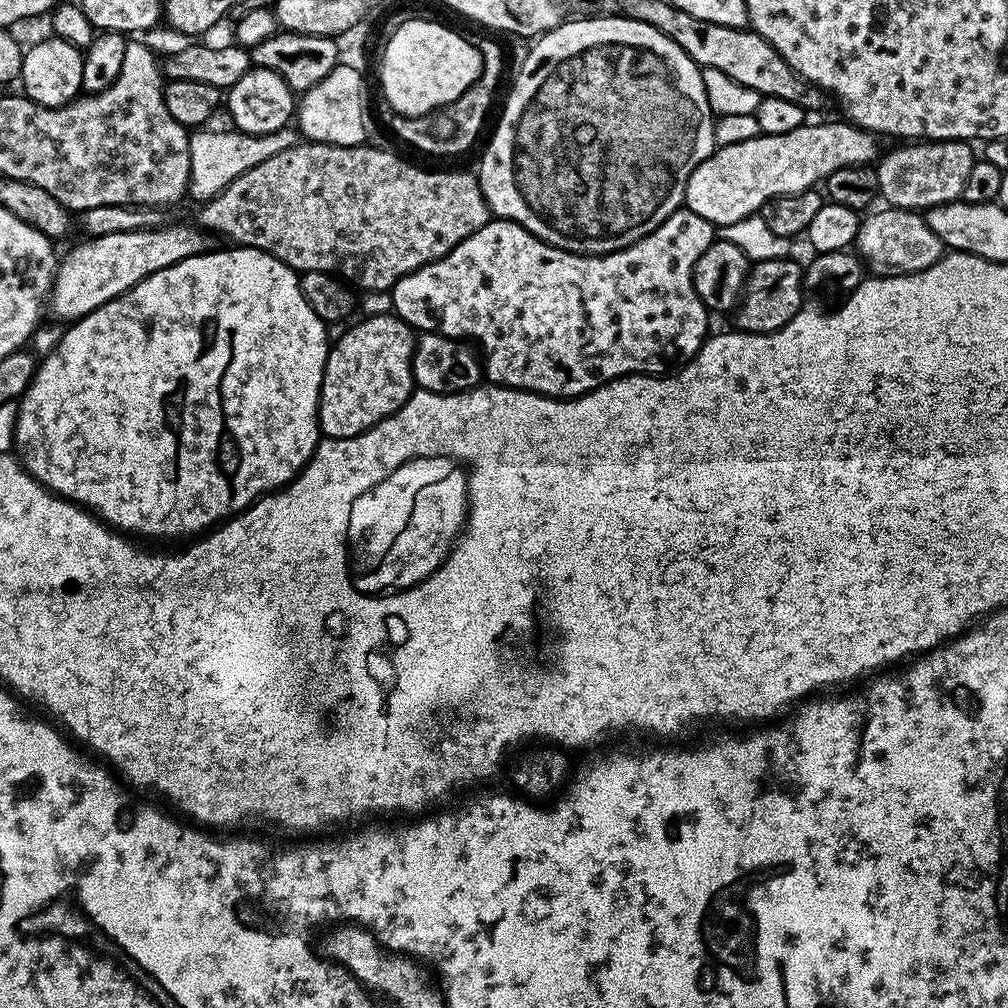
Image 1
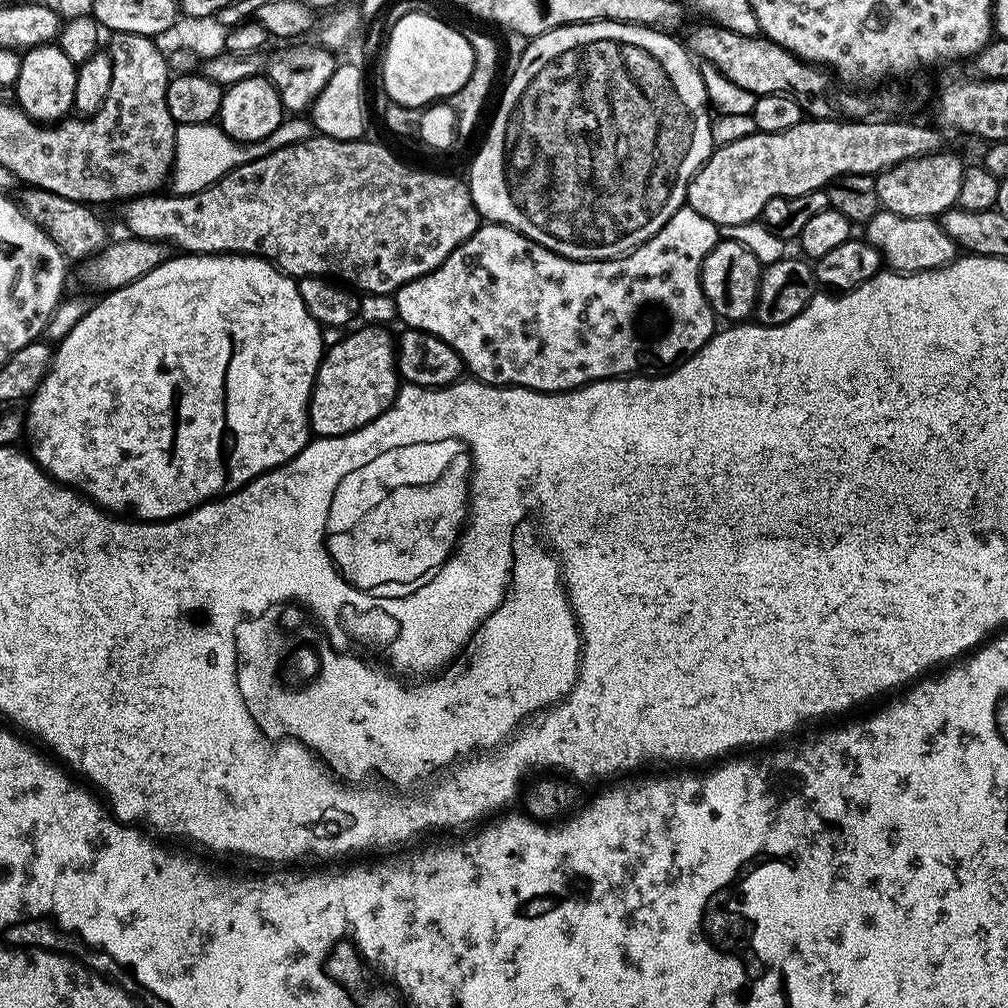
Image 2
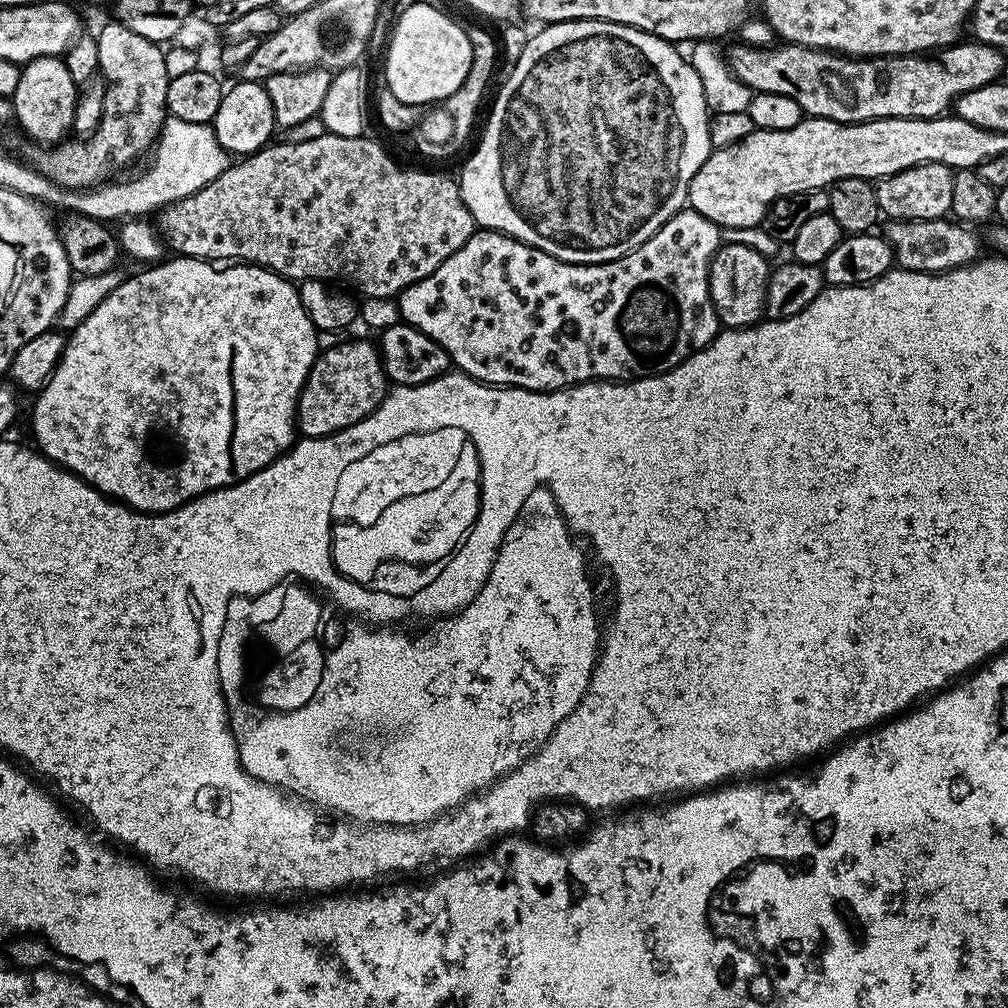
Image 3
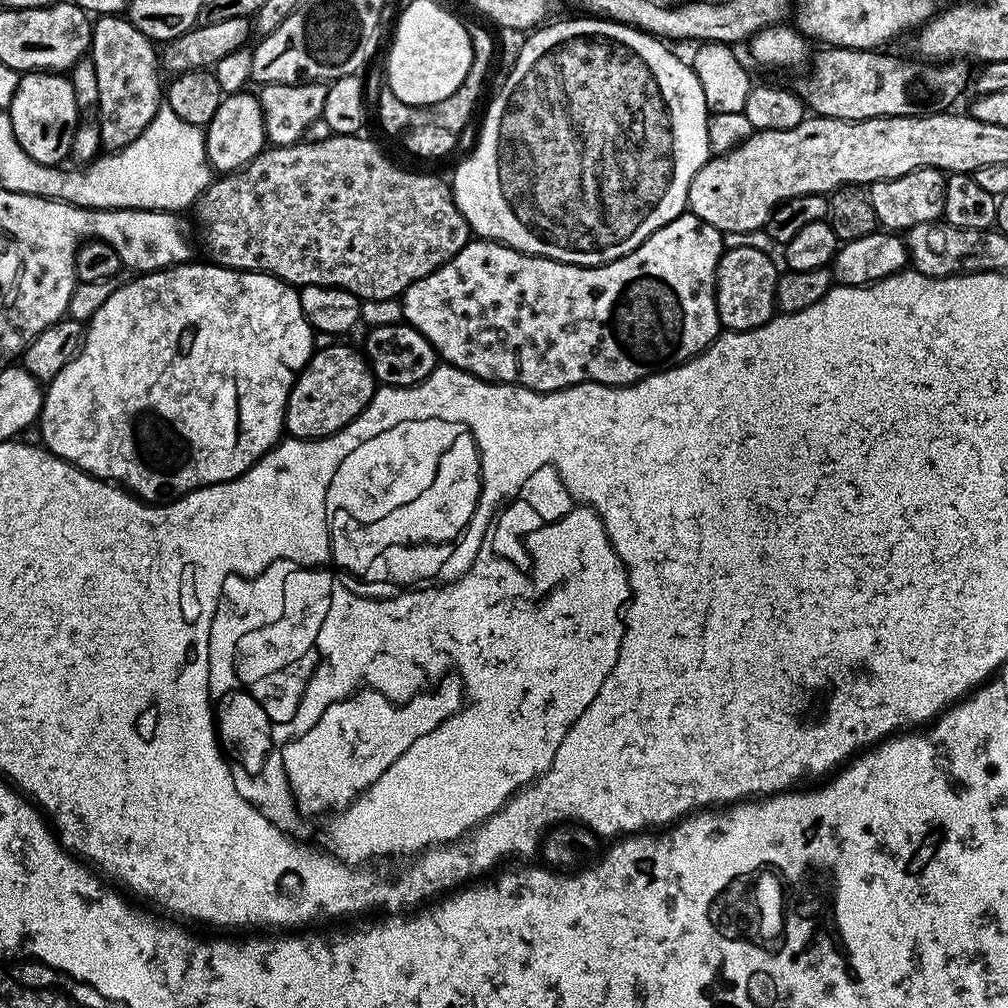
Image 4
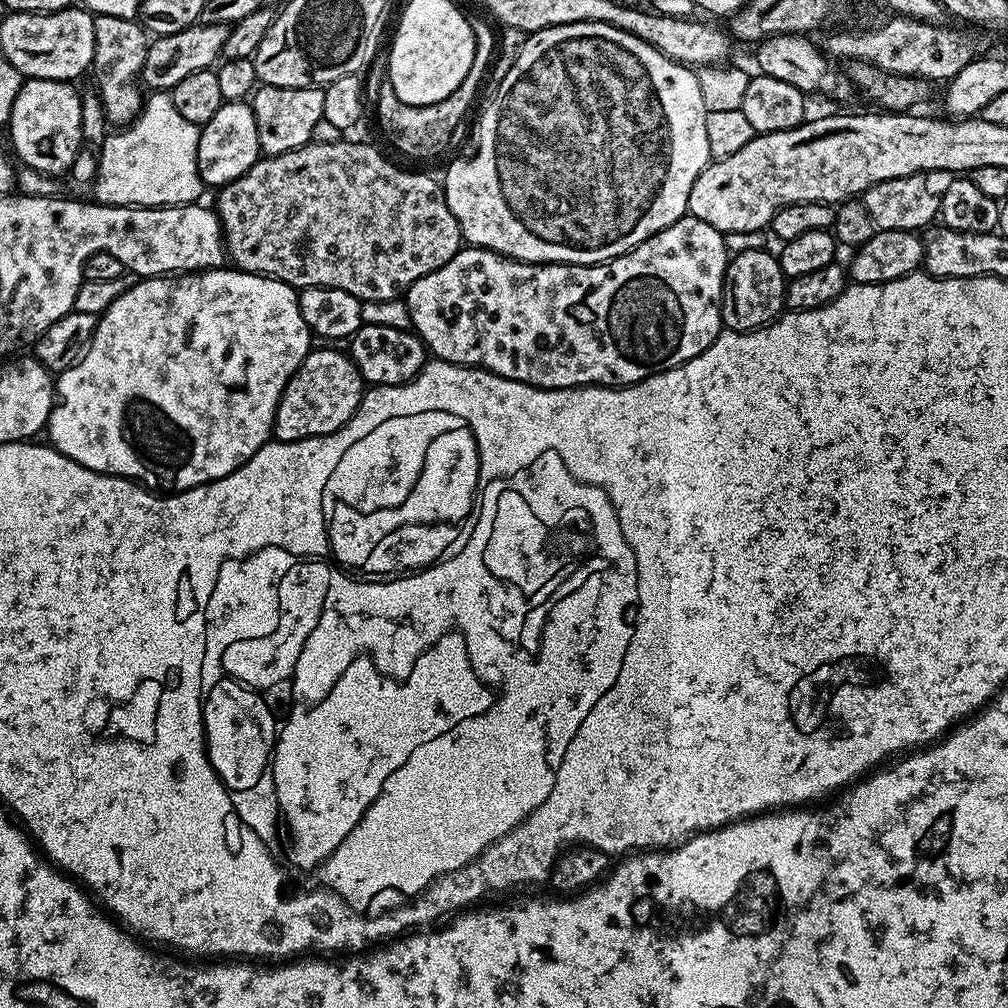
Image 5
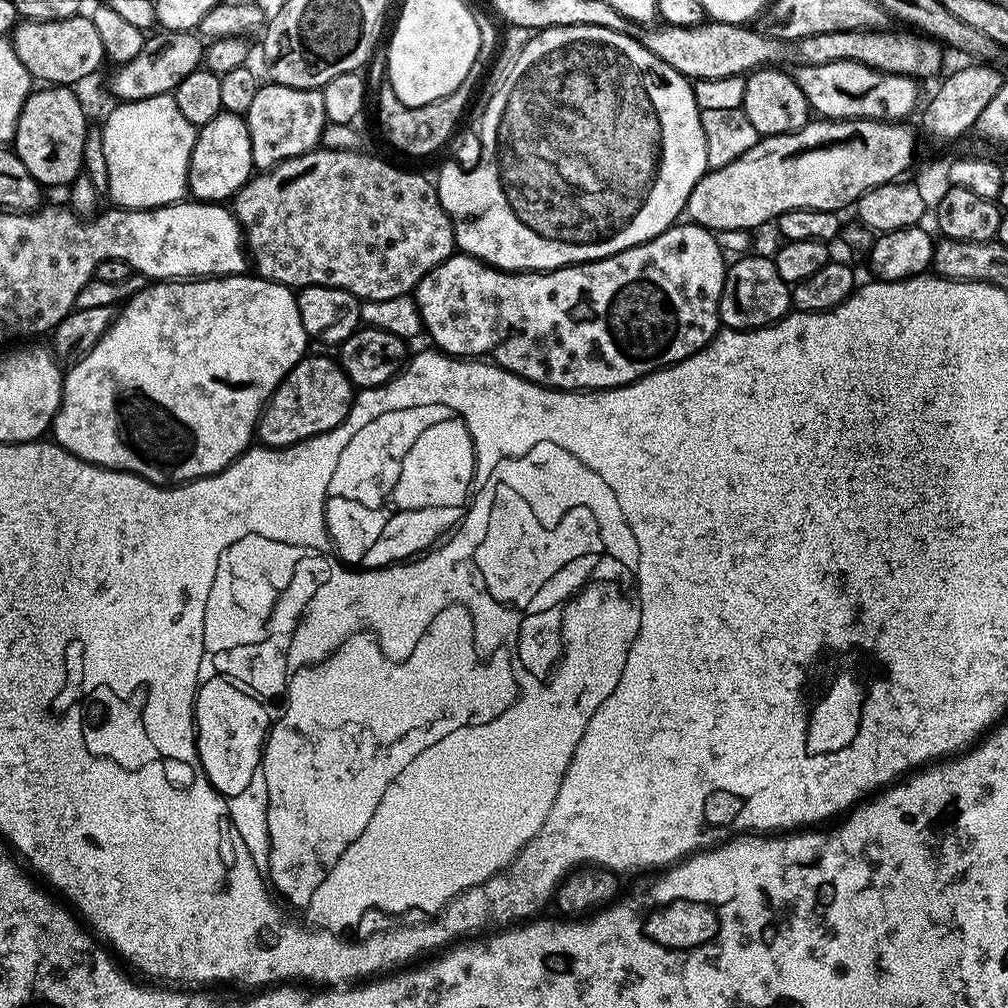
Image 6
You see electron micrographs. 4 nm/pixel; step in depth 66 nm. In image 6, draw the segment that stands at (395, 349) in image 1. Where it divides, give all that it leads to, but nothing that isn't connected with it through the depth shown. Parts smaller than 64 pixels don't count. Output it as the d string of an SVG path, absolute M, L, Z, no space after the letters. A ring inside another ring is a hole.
M305 355L286 374L283 382L268 399L268 405L256 426L256 436L261 445L270 448L289 448L303 440L309 440L331 428L337 428L352 408L354 386L340 369L339 363L328 356Z

